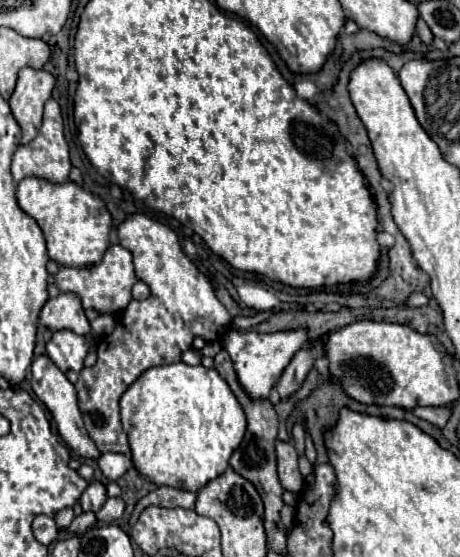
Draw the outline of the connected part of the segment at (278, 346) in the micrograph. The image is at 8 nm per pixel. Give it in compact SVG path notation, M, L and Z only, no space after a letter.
M295 328L295 330L281 330L273 334L259 334L259 332L239 332L239 330L229 330L221 346L229 352L233 366L237 368L237 376L241 380L241 386L249 396L261 396L269 398L271 388L275 382L281 378L283 370L287 368L289 360L295 356L295 352L307 342L307 328Z

